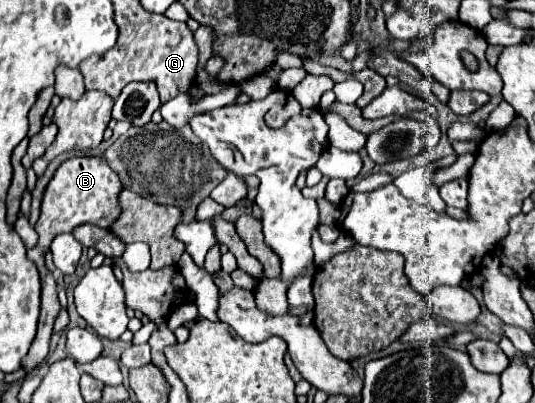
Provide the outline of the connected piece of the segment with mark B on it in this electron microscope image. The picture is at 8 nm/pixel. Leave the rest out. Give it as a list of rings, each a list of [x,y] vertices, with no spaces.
[[[71,157],[63,161],[43,191],[41,215],[35,223],[39,241],[33,249],[27,251],[27,257],[35,261],[35,265],[45,265],[45,253],[49,251],[51,241],[61,233],[71,233],[81,223],[93,223],[97,227],[111,229],[113,221],[121,213],[121,189],[123,185],[119,181],[119,175],[107,165],[103,157]]]

